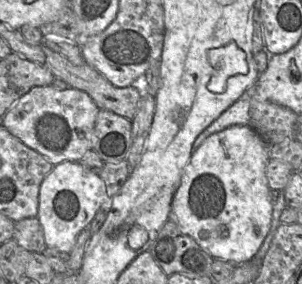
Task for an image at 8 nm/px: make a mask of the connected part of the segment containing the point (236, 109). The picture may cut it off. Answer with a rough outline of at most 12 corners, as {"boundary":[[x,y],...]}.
{"boundary":[[243,96],[204,129],[195,152],[211,134],[250,125],[250,96]]}

